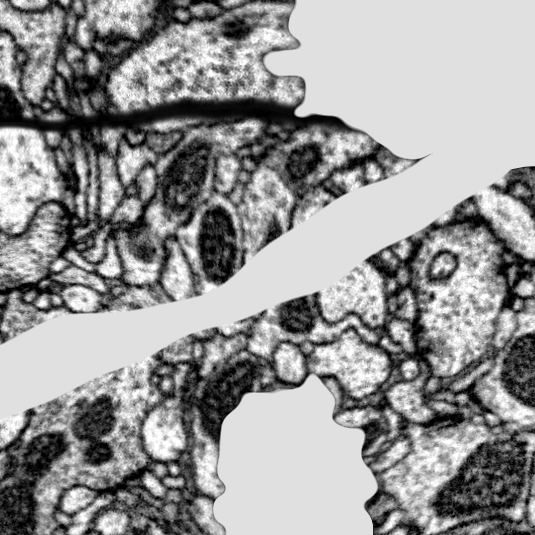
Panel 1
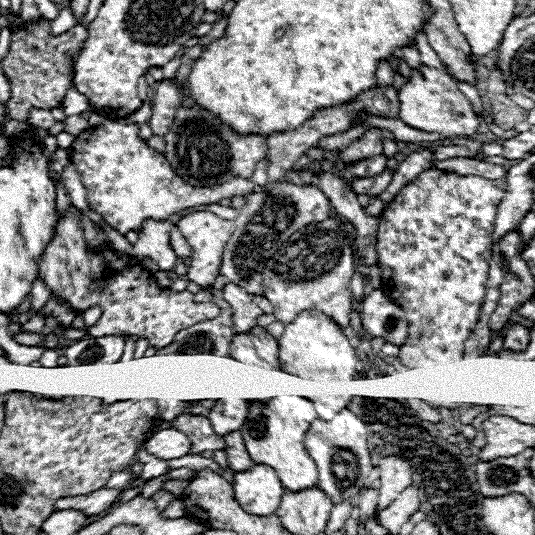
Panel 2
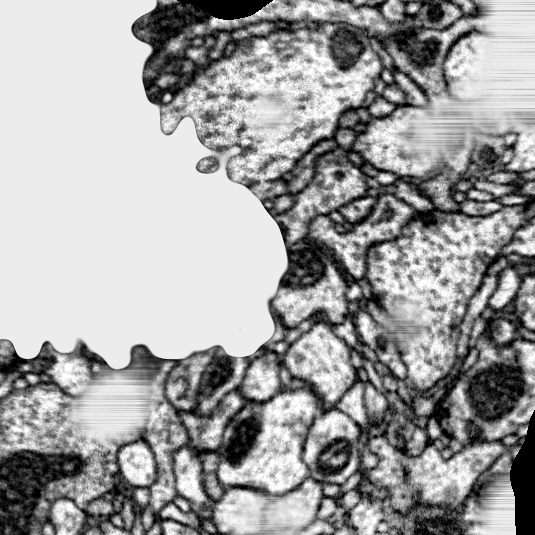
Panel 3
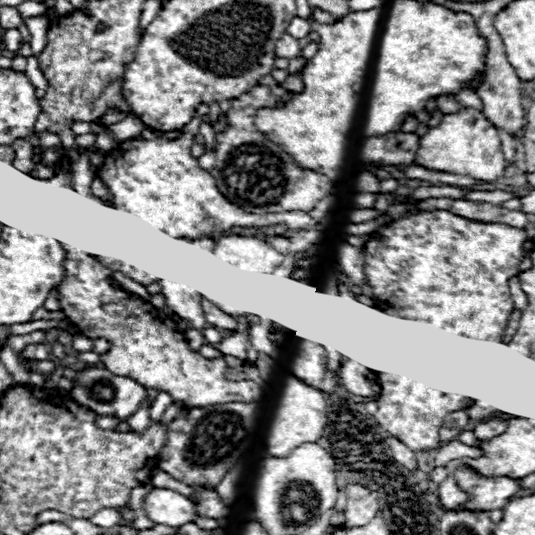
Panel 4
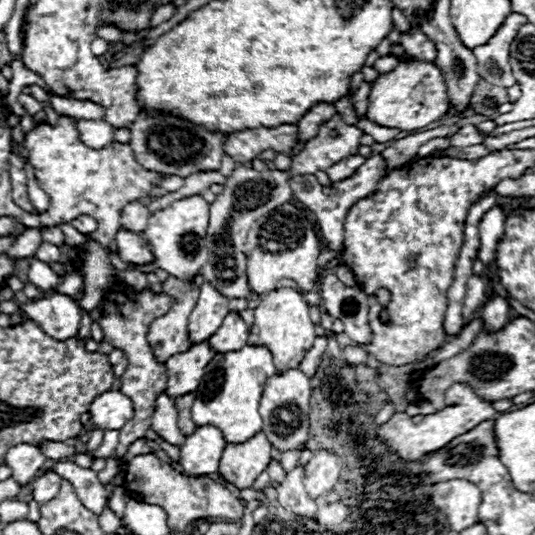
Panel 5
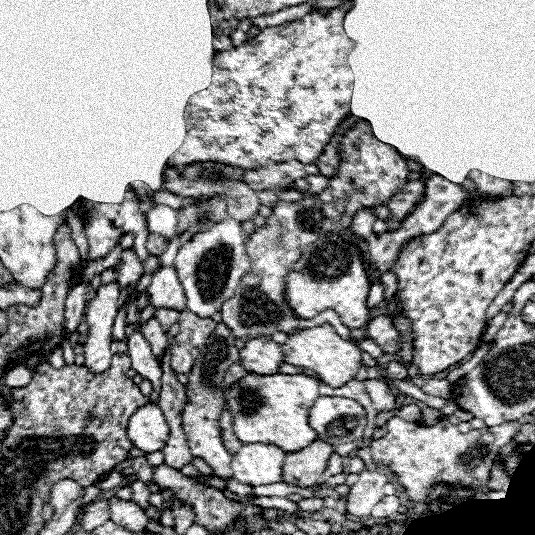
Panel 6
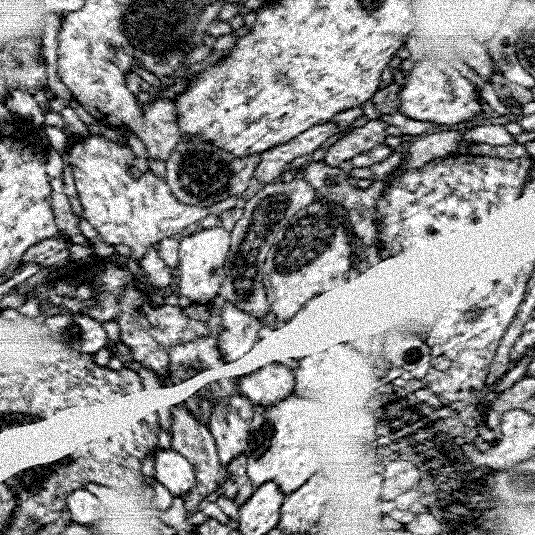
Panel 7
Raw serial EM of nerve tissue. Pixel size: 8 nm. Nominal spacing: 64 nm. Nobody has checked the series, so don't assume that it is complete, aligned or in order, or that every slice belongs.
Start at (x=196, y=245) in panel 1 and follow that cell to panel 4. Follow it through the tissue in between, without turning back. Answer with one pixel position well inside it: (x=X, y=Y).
(x=247, y=259)

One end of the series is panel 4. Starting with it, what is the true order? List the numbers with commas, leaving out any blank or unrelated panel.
4, 2, 7, 5, 3, 6, 1

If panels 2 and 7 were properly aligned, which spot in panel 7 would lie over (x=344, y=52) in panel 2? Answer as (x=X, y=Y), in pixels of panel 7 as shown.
(x=354, y=73)

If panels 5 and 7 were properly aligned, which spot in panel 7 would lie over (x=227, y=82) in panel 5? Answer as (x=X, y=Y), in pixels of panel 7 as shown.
(x=258, y=111)

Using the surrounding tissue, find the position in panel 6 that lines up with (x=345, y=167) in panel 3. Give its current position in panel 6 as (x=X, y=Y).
(x=381, y=149)

